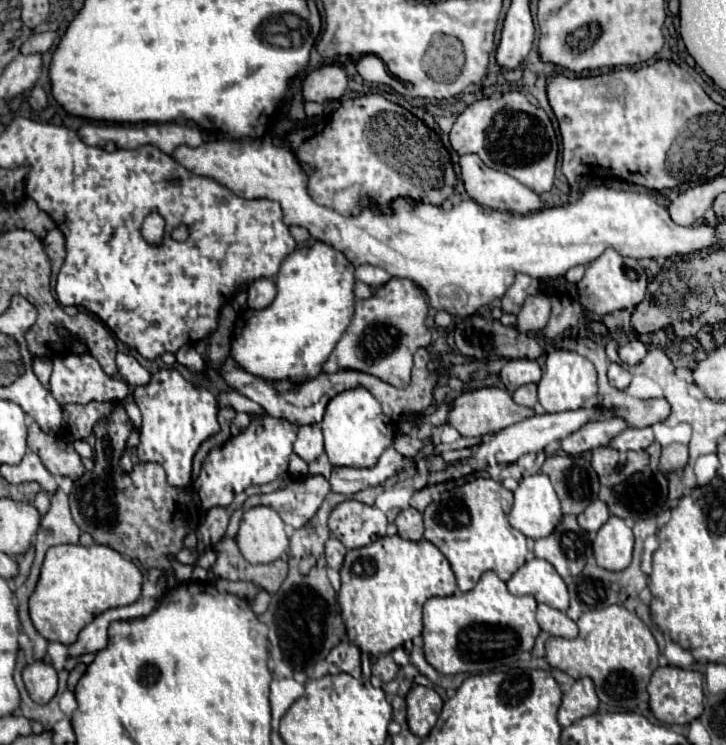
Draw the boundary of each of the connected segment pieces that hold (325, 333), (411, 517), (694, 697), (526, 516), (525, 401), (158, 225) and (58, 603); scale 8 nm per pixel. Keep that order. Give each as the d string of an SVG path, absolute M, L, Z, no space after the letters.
M314 242L312 246L296 248L282 262L276 276L278 294L274 302L264 310L246 310L238 316L234 324L234 340L230 342L230 356L242 370L264 376L268 380L290 380L308 382L322 372L328 354L334 350L336 342L348 328L354 314L354 266L332 246L324 242Z
M406 508L402 510L396 520L394 520L396 528L398 528L398 536L406 538L406 540L420 540L424 534L424 522L422 522L422 514L416 508Z
M678 666L656 668L650 682L650 710L654 718L662 724L690 724L704 712L704 692L702 692L702 674L694 670L684 670Z
M538 472L520 480L514 490L510 524L528 538L548 536L562 518L560 500L546 474Z
M526 384L526 386L520 386L516 392L514 392L514 402L520 404L520 406L526 406L526 408L534 408L538 398L536 398L536 384Z
M150 214L142 224L142 236L150 246L160 246L164 238L164 218L160 218L160 214Z
M64 544L46 552L40 580L30 596L30 618L34 628L48 642L70 646L78 632L106 608L120 608L136 602L142 592L142 574L136 564L108 546Z

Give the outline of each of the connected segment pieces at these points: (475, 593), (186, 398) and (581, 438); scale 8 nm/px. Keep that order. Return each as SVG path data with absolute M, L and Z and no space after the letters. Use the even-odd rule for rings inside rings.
M484 572L470 592L452 594L446 598L430 598L424 604L424 656L428 658L428 664L434 670L440 670L440 674L508 670L508 664L516 662L522 652L532 650L538 632L540 626L536 622L536 600L528 596L510 594L506 582L502 582L496 572Z
M162 368L152 374L148 386L134 388L134 402L142 412L142 428L140 428L140 444L138 458L140 462L156 462L166 470L166 478L170 486L184 488L190 484L192 458L198 446L220 432L220 424L216 420L218 400L216 394L208 388L194 388L176 368Z
M600 418L600 422L588 422L588 426L582 426L578 432L564 438L560 444L566 454L580 456L582 452L588 452L592 448L608 446L608 442L626 428L628 424L622 418Z

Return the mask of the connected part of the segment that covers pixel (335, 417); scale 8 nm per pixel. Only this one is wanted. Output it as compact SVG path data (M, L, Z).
M356 386L336 394L324 412L324 420L320 424L324 434L326 454L332 466L354 466L354 468L372 468L380 454L392 446L394 440L394 422L382 412L376 398L364 388Z

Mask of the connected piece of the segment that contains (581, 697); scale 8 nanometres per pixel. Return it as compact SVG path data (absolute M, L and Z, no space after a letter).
M580 678L572 684L570 692L562 696L562 704L558 708L560 726L570 726L574 720L580 720L598 710L598 696L594 690L594 682L590 678Z

